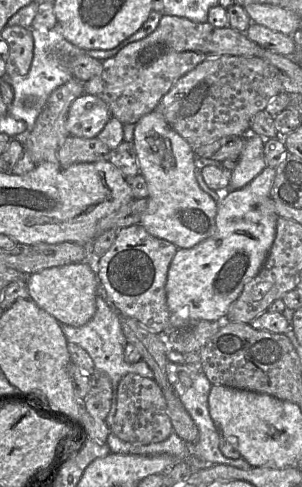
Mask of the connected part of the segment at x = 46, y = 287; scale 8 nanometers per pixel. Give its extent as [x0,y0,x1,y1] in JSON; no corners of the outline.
[26,261,99,327]

